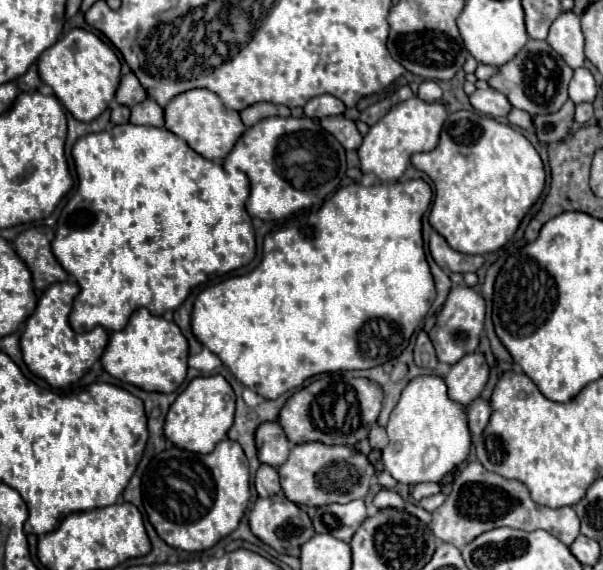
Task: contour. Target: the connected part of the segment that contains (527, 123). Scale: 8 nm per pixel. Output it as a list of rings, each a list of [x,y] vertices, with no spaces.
[[[512,108],[512,110],[508,112],[508,120],[510,120],[510,124],[520,126],[520,128],[532,128],[532,118],[530,118],[530,114],[524,112],[524,110]]]

